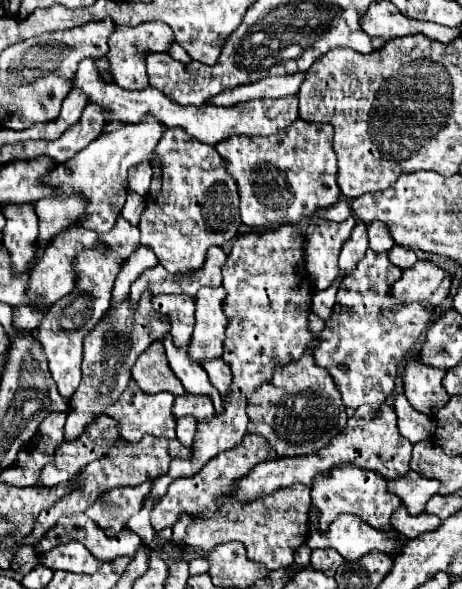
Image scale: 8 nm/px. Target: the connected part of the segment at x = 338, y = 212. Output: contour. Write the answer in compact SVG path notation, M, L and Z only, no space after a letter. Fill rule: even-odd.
M340 200L340 202L334 202L328 210L318 210L316 214L322 216L322 218L328 218L328 220L336 220L336 222L340 222L340 220L346 220L346 218L350 216L350 206L348 206L348 202Z

